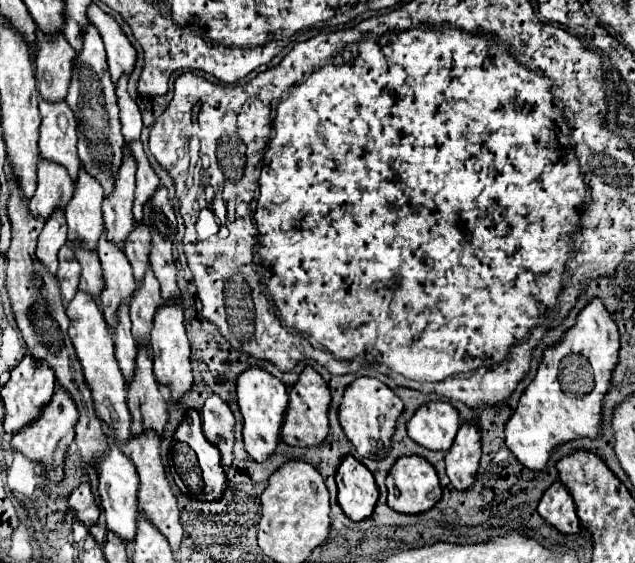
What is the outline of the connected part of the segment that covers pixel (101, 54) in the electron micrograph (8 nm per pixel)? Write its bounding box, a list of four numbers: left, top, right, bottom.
[67,24,121,194]

